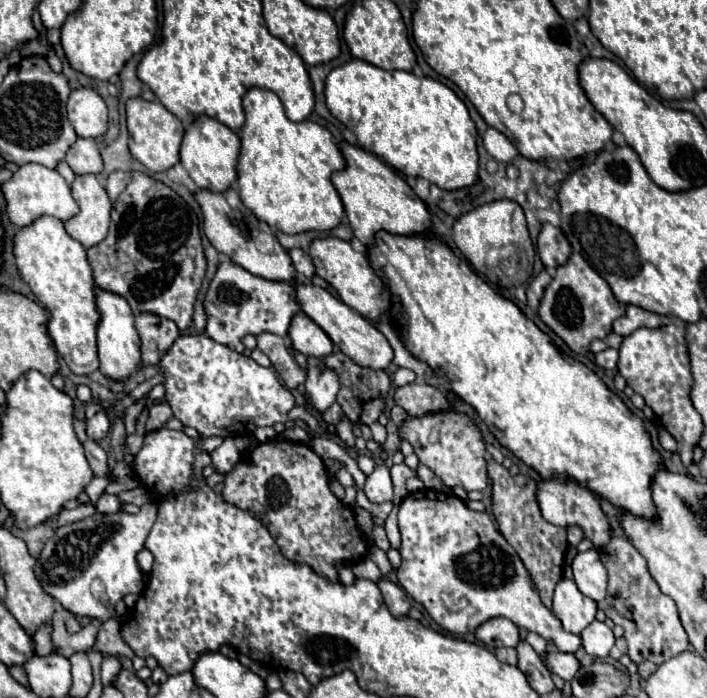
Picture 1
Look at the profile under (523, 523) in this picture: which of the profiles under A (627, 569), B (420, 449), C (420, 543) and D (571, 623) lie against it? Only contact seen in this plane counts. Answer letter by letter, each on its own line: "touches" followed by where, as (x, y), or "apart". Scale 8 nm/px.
A: apart
B: touches (487, 469)
C: touches (521, 560)
D: touches (553, 592)

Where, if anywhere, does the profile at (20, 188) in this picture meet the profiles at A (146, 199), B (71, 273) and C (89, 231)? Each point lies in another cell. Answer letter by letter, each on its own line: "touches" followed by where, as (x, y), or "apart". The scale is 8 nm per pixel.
A: apart
B: touches (42, 215)
C: touches (74, 201)

